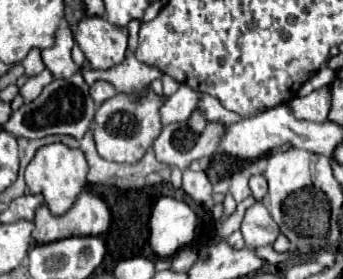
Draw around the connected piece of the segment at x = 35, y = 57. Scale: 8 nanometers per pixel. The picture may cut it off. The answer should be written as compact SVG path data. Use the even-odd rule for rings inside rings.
M37 48L31 50L21 64L23 64L27 76L35 76L35 74L39 74L41 70L45 70L45 64L43 64L43 60L41 60L41 50L37 50Z

